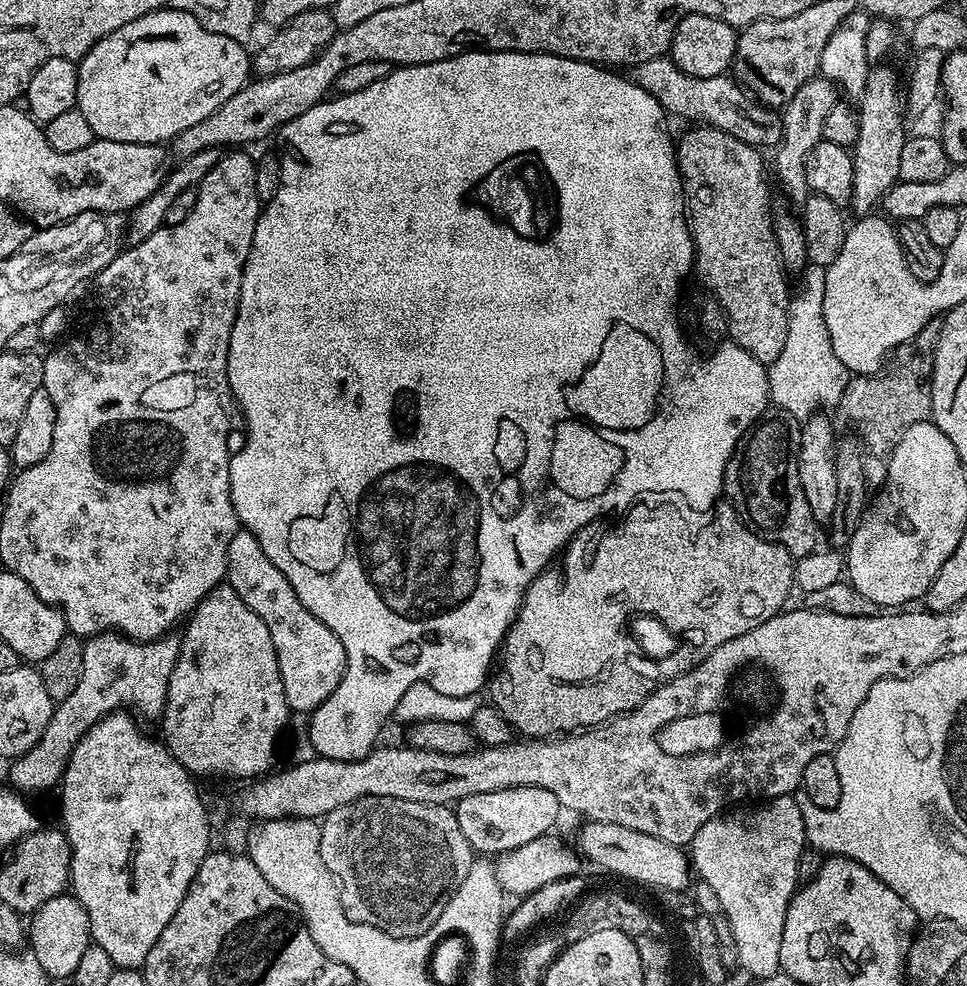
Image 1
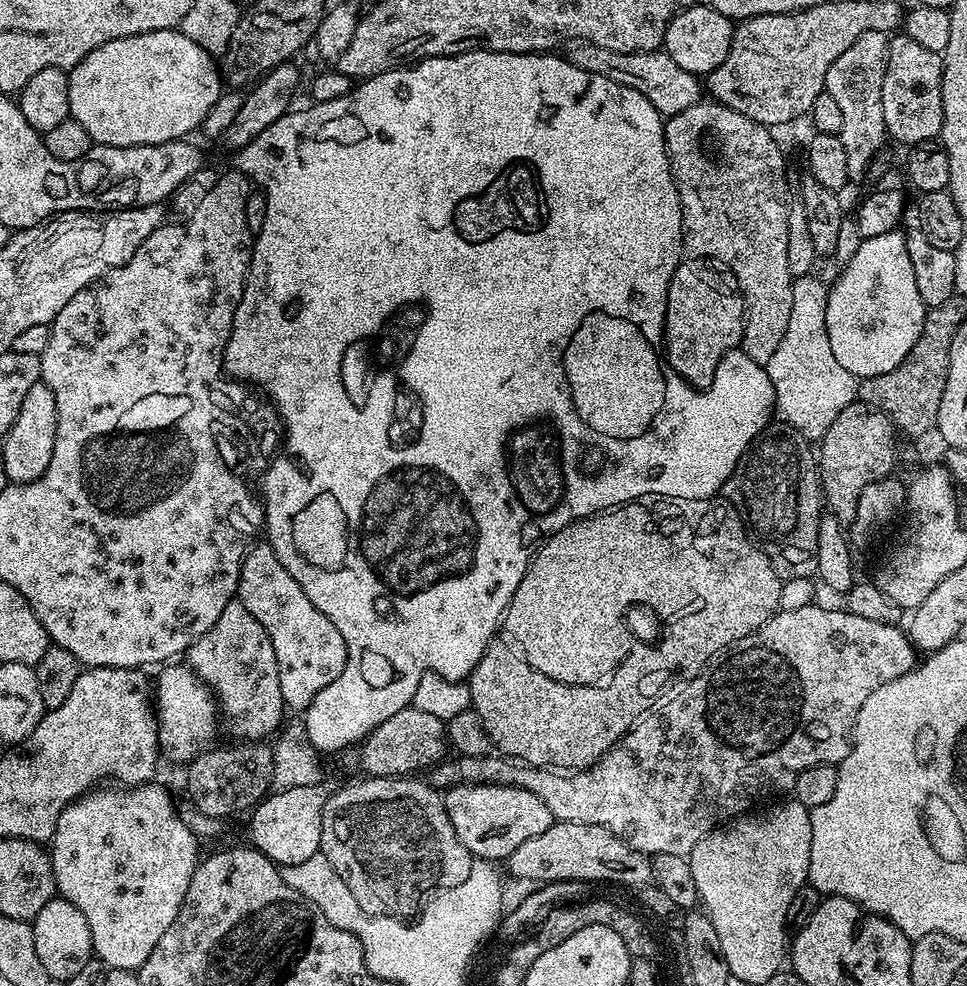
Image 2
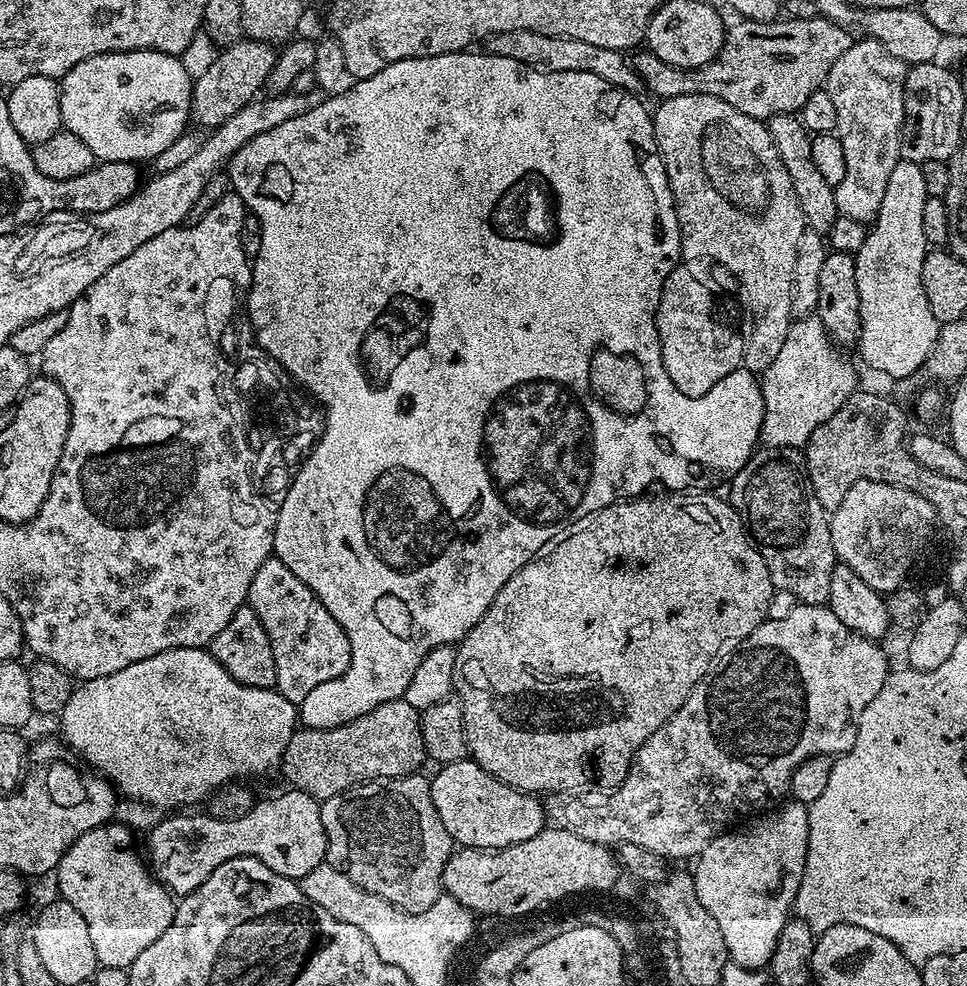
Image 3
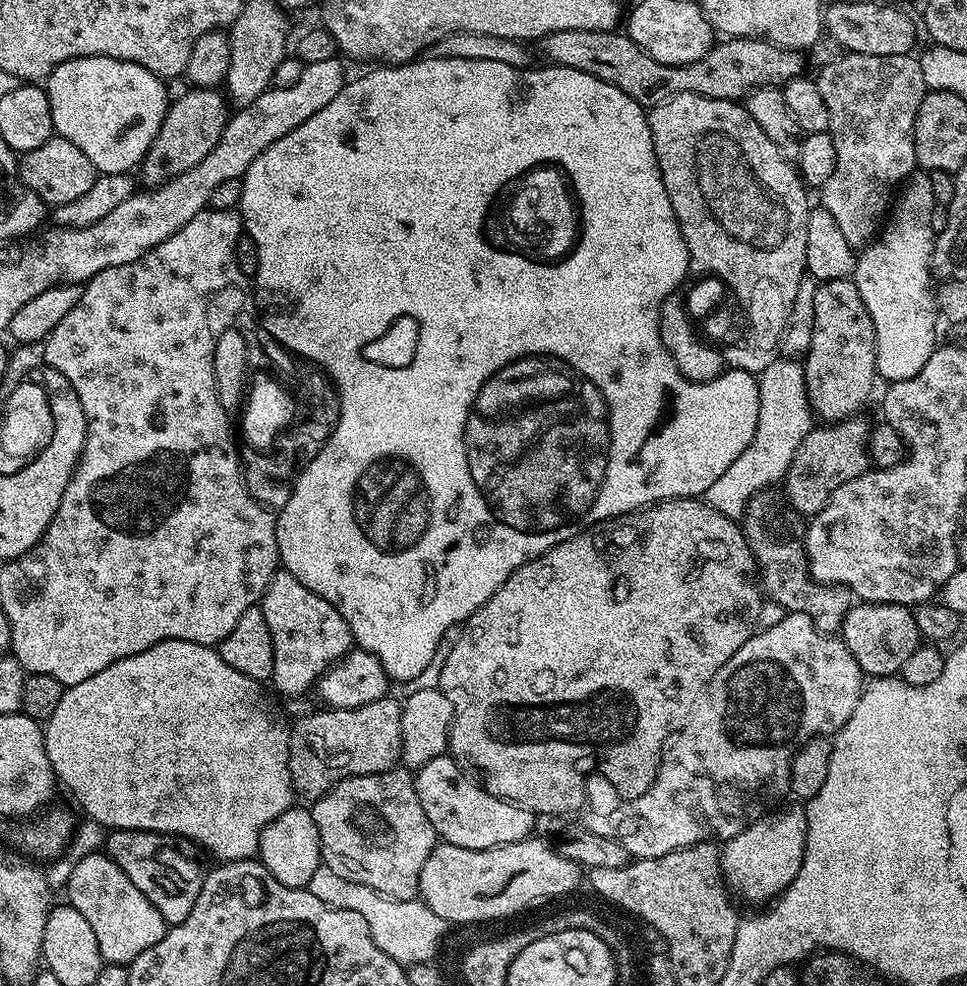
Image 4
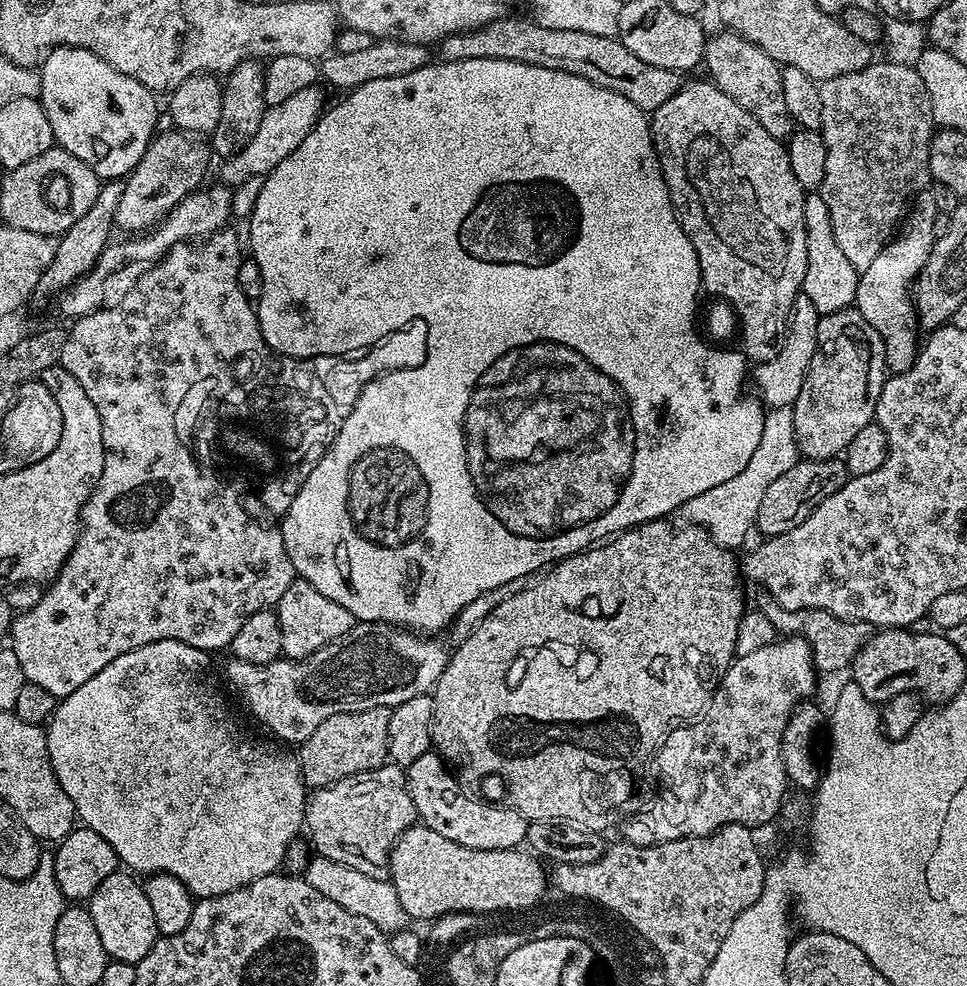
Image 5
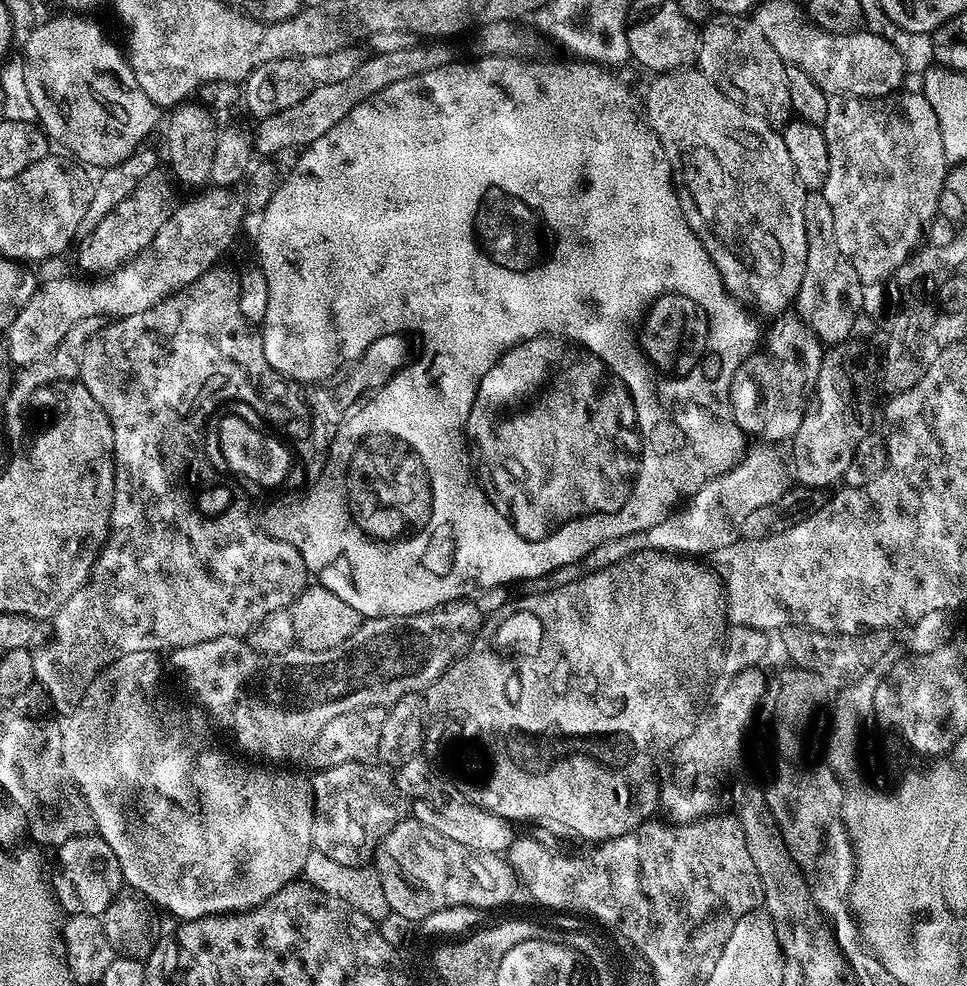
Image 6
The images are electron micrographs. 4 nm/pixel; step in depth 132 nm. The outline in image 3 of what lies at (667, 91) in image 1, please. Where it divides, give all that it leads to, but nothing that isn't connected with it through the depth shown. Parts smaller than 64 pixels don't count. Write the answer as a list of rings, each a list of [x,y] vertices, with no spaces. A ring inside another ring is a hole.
[[[510,30],[489,36],[483,41],[482,48],[491,56],[514,58],[514,62],[522,62],[531,68],[541,68],[543,72],[574,70],[586,74],[598,74],[598,78],[606,78],[606,82],[627,92],[640,94],[645,91],[645,84],[636,73],[633,61],[624,52],[594,46],[591,42],[582,42],[582,38],[538,34],[534,30]]]

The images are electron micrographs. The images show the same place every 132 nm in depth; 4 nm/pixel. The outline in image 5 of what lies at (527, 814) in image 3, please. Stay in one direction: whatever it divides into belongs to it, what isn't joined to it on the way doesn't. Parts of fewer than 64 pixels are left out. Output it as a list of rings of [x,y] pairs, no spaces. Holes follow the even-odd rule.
[[[429,750],[422,754],[422,758],[414,758],[414,762],[407,765],[406,775],[419,823],[442,834],[442,838],[450,838],[450,842],[458,842],[458,846],[470,846],[474,850],[510,850],[525,843],[529,820],[513,808],[499,803],[483,804],[467,796],[464,793],[467,791],[450,771],[444,757],[435,751]]]

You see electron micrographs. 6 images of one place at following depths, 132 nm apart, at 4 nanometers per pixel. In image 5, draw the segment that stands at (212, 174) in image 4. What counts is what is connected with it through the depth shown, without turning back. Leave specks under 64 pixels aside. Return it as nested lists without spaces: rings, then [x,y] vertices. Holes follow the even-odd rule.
[[[320,86],[298,90],[298,94],[286,98],[286,102],[268,106],[254,136],[242,146],[242,150],[238,150],[236,154],[220,164],[222,166],[220,178],[218,178],[219,183],[235,186],[246,182],[246,178],[265,177],[274,170],[274,166],[278,166],[278,162],[282,162],[282,158],[294,154],[294,150],[298,150],[298,146],[302,146],[302,138],[306,138],[306,134],[310,134],[310,130],[314,130],[314,126],[326,111],[323,90],[325,91]]]

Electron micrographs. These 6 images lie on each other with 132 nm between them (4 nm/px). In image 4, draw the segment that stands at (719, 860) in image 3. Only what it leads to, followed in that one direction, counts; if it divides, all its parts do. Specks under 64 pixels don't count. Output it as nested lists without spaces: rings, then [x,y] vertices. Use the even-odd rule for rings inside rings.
[[[777,807],[772,810],[777,812],[769,811],[753,819],[752,825],[742,830],[742,834],[723,841],[720,853],[722,879],[733,893],[740,892],[742,899],[752,904],[760,904],[763,900],[771,902],[794,882],[802,866],[808,829],[804,808],[796,807]]]

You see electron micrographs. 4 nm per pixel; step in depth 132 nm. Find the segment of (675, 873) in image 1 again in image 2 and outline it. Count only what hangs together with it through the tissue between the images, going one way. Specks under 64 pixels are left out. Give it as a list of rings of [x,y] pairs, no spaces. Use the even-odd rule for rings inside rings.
[[[554,822],[542,834],[529,838],[510,854],[506,867],[524,880],[551,882],[559,880],[605,880],[608,886],[637,886],[653,879],[652,861],[647,855],[622,842],[610,830],[582,822]]]

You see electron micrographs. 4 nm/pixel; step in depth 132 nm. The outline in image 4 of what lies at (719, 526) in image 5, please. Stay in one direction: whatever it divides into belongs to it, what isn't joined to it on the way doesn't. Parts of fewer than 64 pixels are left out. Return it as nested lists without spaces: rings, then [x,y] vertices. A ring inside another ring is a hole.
[[[777,358],[770,362],[770,366],[766,366],[764,372],[759,373],[758,383],[758,426],[754,430],[754,438],[750,438],[750,446],[746,446],[746,450],[738,454],[734,466],[730,466],[730,470],[726,470],[726,474],[722,474],[722,478],[718,478],[718,482],[714,482],[714,486],[710,486],[706,493],[706,502],[711,508],[735,521],[739,521],[748,511],[748,501],[757,492],[763,492],[783,481],[794,454],[798,454],[798,446],[802,446],[802,438],[806,438],[806,434],[810,434],[814,427],[814,413],[808,405],[803,363],[792,358]]]

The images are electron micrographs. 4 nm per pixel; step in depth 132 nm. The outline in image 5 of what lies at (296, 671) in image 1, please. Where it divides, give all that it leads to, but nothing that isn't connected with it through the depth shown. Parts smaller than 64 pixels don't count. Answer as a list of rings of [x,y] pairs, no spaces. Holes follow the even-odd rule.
[[[299,578],[290,582],[286,594],[282,594],[274,611],[278,626],[282,630],[282,653],[290,660],[301,660],[322,650],[322,646],[342,638],[342,634],[349,632],[354,623],[354,618],[350,610],[346,610],[346,606],[338,606],[338,602],[326,598],[326,594],[314,590],[310,582]]]

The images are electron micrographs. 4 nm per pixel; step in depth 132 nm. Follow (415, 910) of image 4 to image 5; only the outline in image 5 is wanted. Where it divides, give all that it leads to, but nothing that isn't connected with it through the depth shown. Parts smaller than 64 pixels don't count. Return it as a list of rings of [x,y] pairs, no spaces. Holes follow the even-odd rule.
[[[319,854],[309,859],[308,868],[302,873],[302,879],[310,882],[310,886],[314,886],[318,894],[330,898],[330,902],[338,902],[342,910],[350,910],[350,914],[374,922],[374,926],[378,926],[385,934],[409,927],[410,917],[406,914],[406,910],[402,910],[402,902],[398,902],[398,894],[394,890],[391,879],[370,878],[350,866],[342,866]]]

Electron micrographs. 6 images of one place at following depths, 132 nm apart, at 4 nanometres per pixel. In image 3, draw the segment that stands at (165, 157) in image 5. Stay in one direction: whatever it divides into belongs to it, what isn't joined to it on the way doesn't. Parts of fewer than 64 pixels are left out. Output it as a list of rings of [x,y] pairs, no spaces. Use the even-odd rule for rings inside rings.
[[[241,38],[236,44],[221,47],[206,74],[192,85],[191,119],[195,123],[197,120],[205,130],[211,130],[222,126],[231,116],[238,114],[242,106],[261,95],[276,61],[276,53],[277,49],[271,43],[249,38]]]

